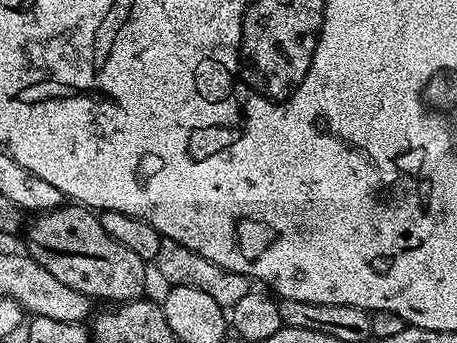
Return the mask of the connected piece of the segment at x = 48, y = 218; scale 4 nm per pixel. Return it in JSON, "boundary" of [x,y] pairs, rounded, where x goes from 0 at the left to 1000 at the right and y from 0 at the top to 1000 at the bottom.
{"boundary":[[[140,592],[131,609],[112,609],[103,621],[88,621],[74,636],[77,644],[57,659],[59,717],[55,735],[70,749],[107,802],[133,813],[142,837],[160,837],[160,848],[177,848],[184,860],[217,878],[243,878],[234,883],[276,883],[302,878],[315,863],[322,843],[324,764],[309,755],[309,743],[282,732],[267,708],[256,708],[247,685],[230,685],[230,662],[221,662],[214,630],[186,598],[171,592]]]}

